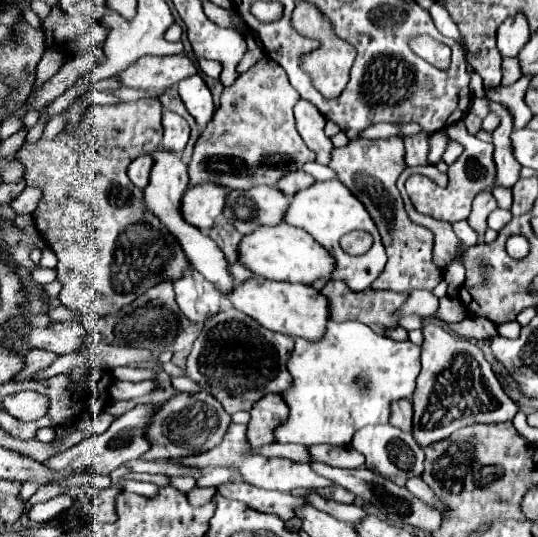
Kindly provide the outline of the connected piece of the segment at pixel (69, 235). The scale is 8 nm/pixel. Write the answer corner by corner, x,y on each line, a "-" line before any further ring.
140,98
132,102
118,102
112,106
92,104
82,118
78,130
62,130
52,140
24,142
16,152
16,160
24,164
24,180
28,186
42,190
42,200
32,214
34,224
40,236
46,240
50,250
58,256
58,282
62,290
58,300
62,306
74,310
82,318
82,326
90,332
90,320
96,326
96,320
118,312
122,306
134,302
148,288
160,284
162,280
176,280
182,276
188,260
180,250
180,244
172,234
162,226
162,222
146,212
142,206
142,190
132,186
126,170
132,158
156,150
160,146
162,134
162,106
158,98

